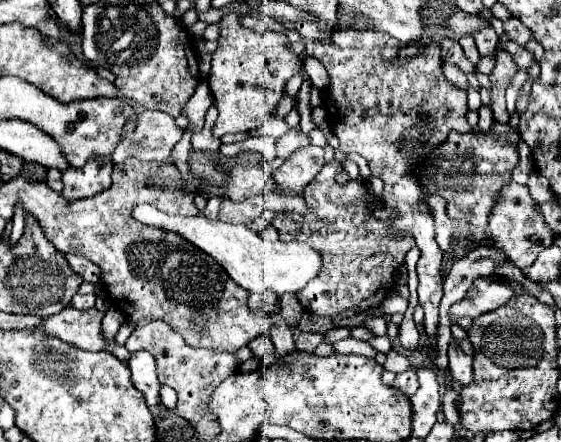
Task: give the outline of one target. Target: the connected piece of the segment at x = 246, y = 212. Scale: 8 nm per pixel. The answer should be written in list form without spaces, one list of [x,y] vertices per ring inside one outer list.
[[[253,195],[245,203],[233,203],[227,197],[221,197],[219,219],[229,223],[251,223],[265,211],[263,195]]]

